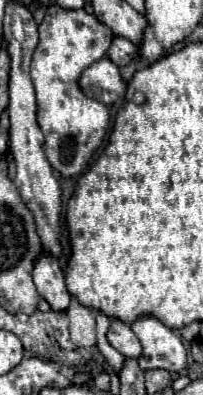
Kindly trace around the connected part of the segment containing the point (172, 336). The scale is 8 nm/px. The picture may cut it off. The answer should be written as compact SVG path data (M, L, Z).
M149 315L139 317L131 327L143 345L143 353L137 359L143 371L165 369L169 373L179 373L185 369L187 351L173 329Z

